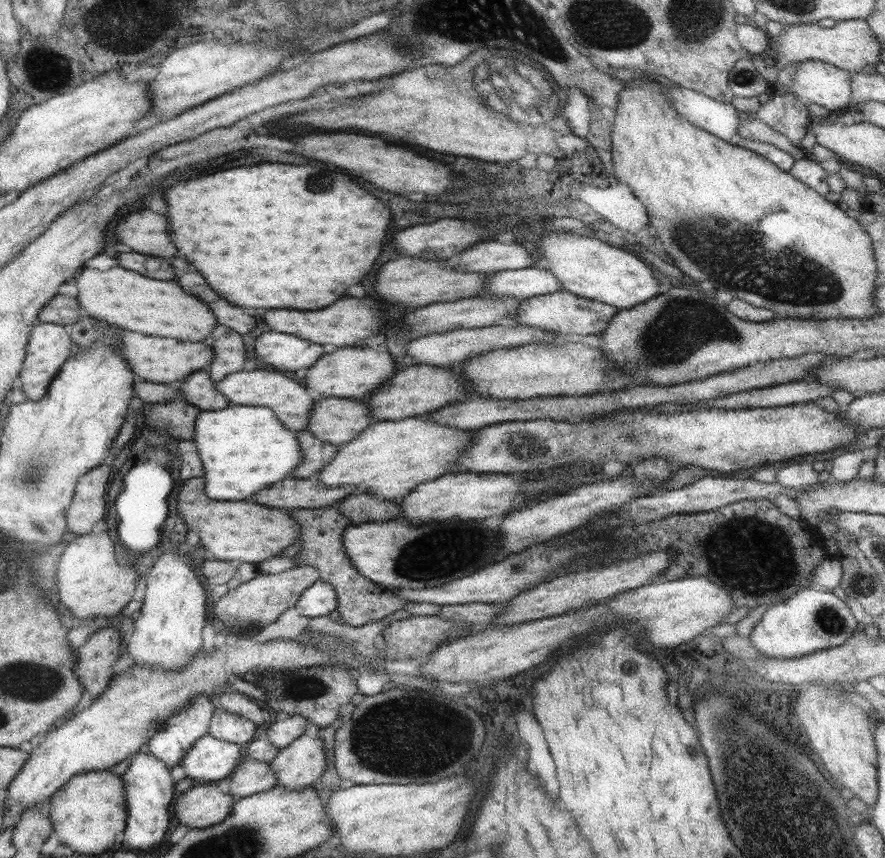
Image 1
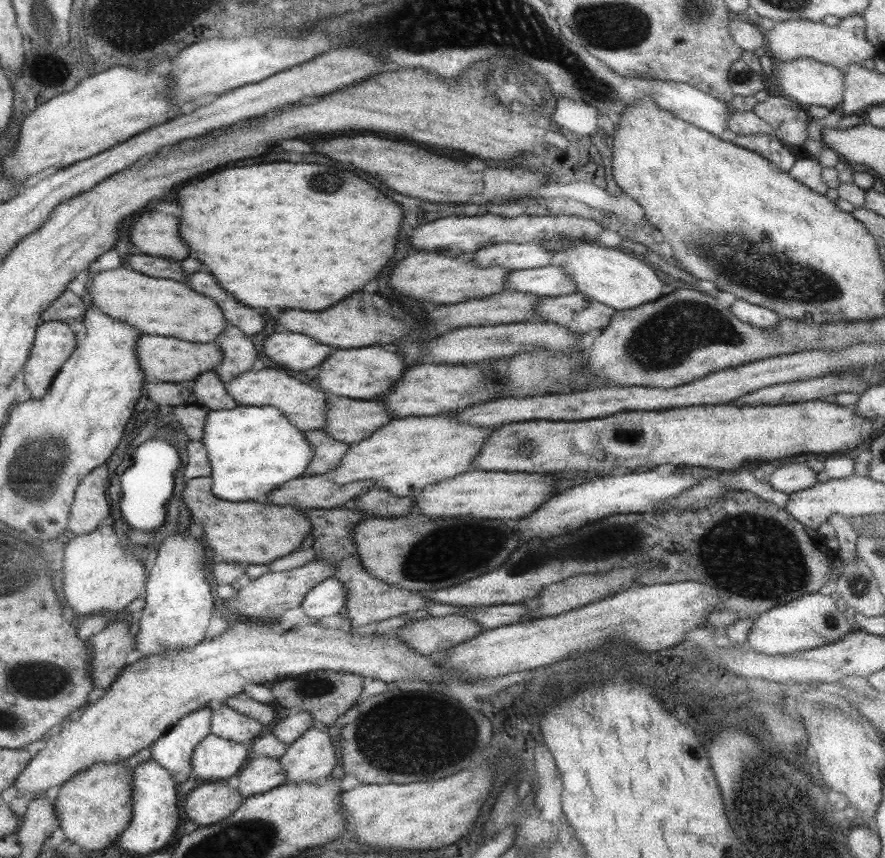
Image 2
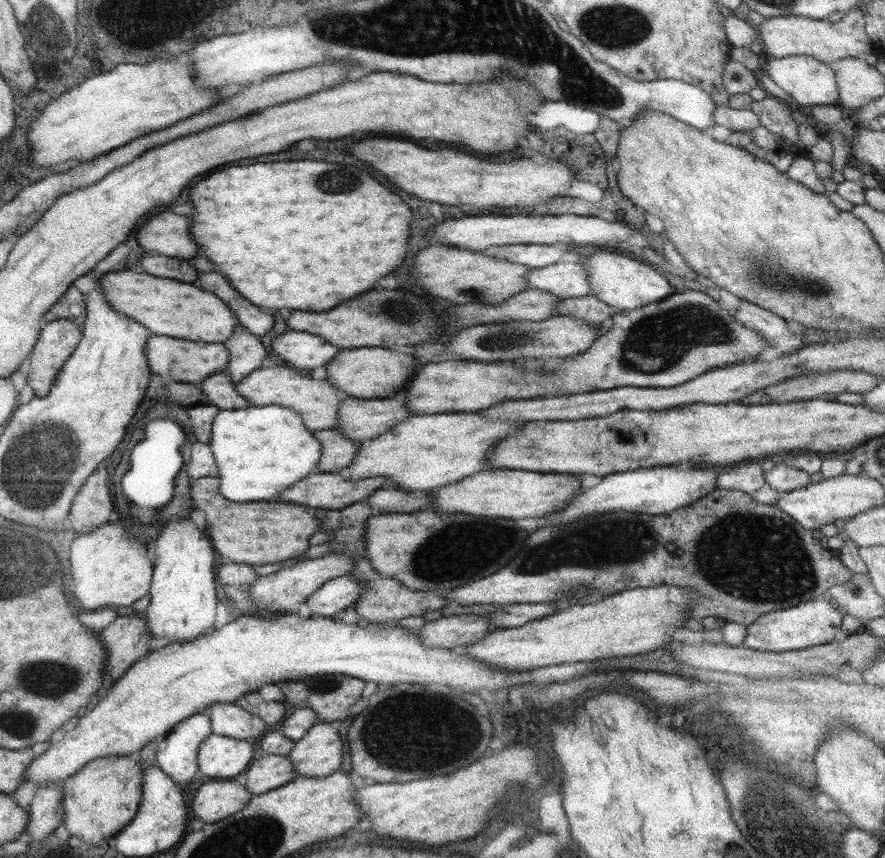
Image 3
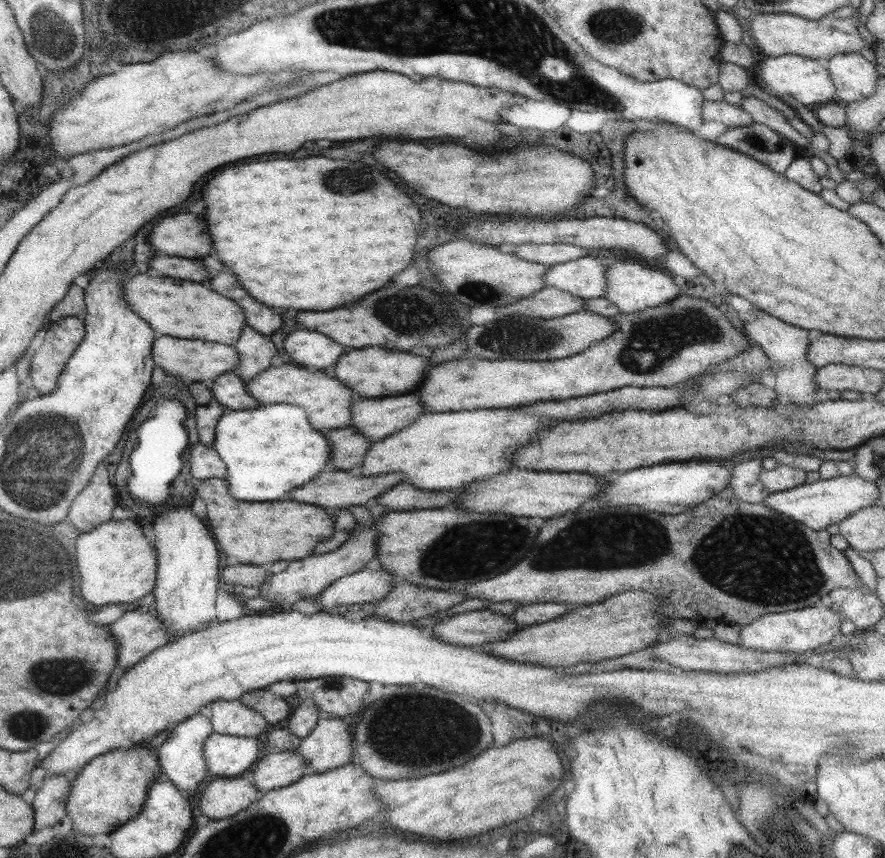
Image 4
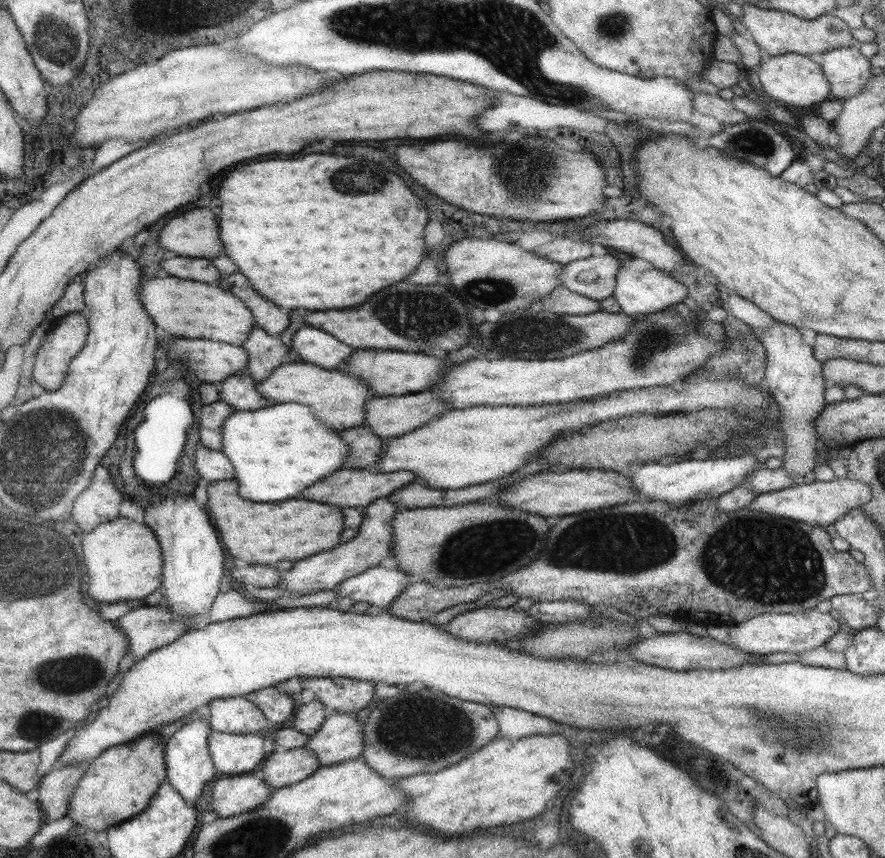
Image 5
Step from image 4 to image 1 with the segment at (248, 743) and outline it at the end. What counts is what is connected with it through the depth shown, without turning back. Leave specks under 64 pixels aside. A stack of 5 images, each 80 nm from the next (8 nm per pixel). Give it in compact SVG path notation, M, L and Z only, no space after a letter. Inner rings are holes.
M205 734L193 743L178 765L182 766L185 780L199 780L201 784L221 778L226 780L241 762L239 752L239 745Z

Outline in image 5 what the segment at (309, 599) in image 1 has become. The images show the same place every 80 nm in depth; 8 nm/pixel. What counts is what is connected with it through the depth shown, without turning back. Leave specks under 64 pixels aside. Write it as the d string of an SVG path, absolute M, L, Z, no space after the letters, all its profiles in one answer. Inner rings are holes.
M375 565L339 581L335 601L332 601L332 604L335 605L338 599L345 596L353 602L367 602L387 608L407 583L408 576L398 568L389 570Z

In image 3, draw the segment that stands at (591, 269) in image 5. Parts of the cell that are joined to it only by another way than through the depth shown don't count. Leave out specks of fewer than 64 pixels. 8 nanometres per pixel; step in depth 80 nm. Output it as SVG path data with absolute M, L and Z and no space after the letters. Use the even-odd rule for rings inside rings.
M557 261L527 272L529 289L550 292L559 297L580 297L588 294L586 268L582 262L563 263Z

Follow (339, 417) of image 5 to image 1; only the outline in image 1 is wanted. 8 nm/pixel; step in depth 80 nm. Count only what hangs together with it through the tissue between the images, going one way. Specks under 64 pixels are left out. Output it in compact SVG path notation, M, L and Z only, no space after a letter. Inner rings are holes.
M255 369L252 371L235 371L226 374L222 379L214 382L214 387L219 394L222 394L231 405L239 406L265 406L272 410L275 418L291 431L303 431L307 424L312 402L316 395L306 387L295 383L277 371L266 371Z

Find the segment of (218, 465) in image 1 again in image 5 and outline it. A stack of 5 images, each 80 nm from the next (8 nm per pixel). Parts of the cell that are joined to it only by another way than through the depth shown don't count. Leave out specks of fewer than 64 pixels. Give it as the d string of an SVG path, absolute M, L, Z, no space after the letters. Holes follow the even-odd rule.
M296 402L273 403L257 410L240 410L231 413L221 425L222 452L231 463L237 482L237 494L253 502L279 502L297 498L297 490L306 489L330 472L343 468L348 446L339 439L338 431L316 420L308 406Z

